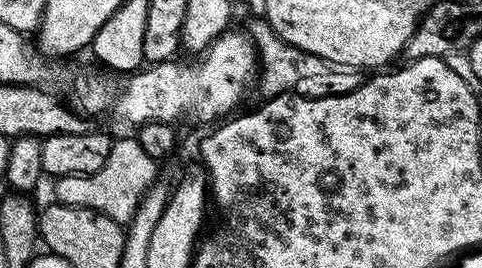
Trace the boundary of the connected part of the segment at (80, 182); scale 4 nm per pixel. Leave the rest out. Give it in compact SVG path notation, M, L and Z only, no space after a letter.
M132 136L125 137L122 141L117 139L113 141L107 163L103 163L99 171L56 178L52 182L53 193L57 196L54 198L58 205L90 209L115 219L125 227L135 215L141 196L158 180L157 169L158 162L150 159L147 151L143 151L143 147L139 147Z

